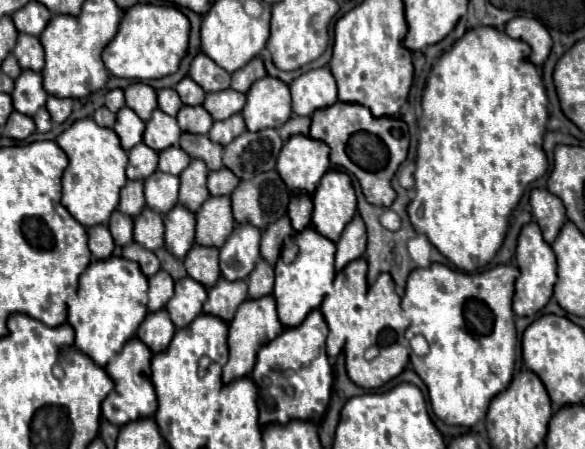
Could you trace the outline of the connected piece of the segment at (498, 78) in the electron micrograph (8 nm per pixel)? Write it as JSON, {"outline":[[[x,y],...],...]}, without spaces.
{"outline":[[[476,27],[476,29],[468,29],[466,35],[462,39],[458,39],[450,51],[446,51],[438,65],[430,71],[428,81],[426,81],[426,89],[422,95],[422,117],[418,119],[418,129],[420,129],[420,145],[418,145],[418,157],[416,157],[416,197],[412,199],[412,203],[408,205],[408,215],[410,221],[414,225],[414,229],[418,233],[424,233],[430,243],[448,259],[452,261],[458,269],[474,273],[476,269],[484,267],[500,249],[504,235],[508,230],[508,217],[510,217],[514,207],[518,205],[524,189],[536,181],[538,177],[542,177],[548,169],[548,159],[546,153],[542,149],[542,139],[546,133],[546,123],[548,123],[548,97],[546,97],[546,89],[542,83],[542,77],[538,73],[538,69],[534,67],[534,63],[530,61],[530,47],[524,41],[512,39],[508,37],[504,31],[498,31],[494,27]]]}

